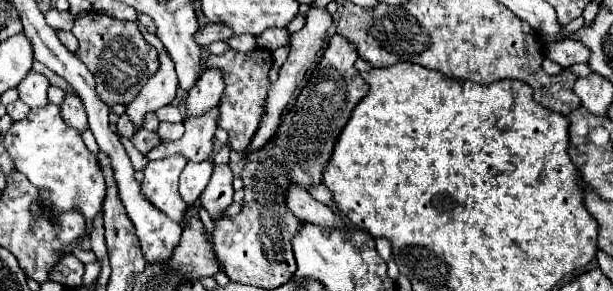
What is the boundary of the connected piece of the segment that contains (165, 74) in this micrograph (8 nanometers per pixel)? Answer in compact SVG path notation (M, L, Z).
M145 34L145 40L159 52L159 70L157 74L153 74L153 78L147 80L137 98L127 106L127 114L137 128L141 128L143 116L147 112L155 112L157 108L171 104L177 92L177 74L171 56L167 54L167 50L163 48L163 44L155 34Z

